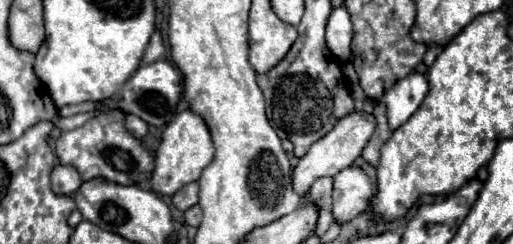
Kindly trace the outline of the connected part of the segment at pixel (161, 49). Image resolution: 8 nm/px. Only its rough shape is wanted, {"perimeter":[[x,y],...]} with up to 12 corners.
{"perimeter":[[153,32],[143,62],[151,64],[165,54],[161,32]]}

